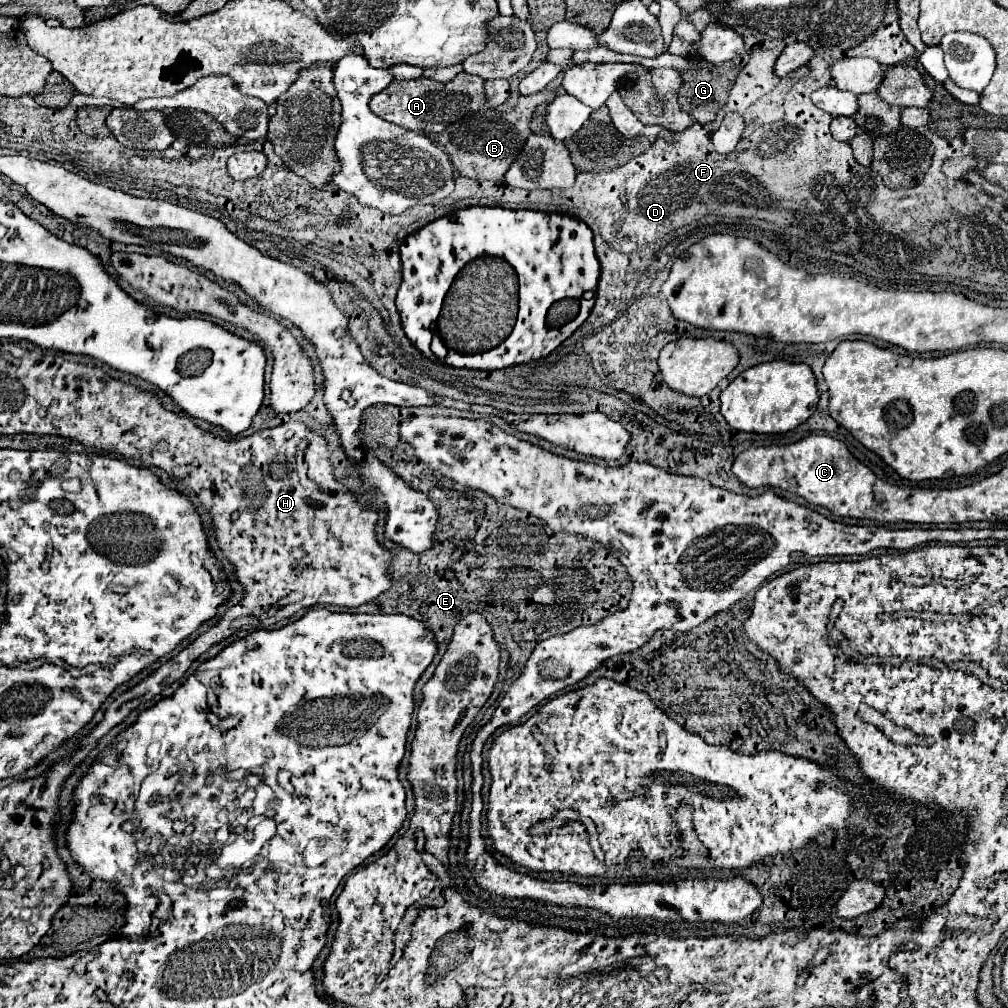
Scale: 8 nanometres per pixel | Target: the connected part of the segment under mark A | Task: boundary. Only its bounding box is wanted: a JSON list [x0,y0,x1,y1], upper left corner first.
[371,72,487,132]

